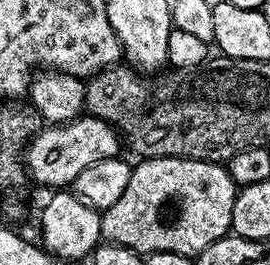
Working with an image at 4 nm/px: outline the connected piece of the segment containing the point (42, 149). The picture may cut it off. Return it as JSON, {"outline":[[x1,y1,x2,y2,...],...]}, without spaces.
{"outline":[[80,116,74,122,64,122,62,124,51,124,39,131,25,147,25,170,35,182,40,182,43,186,50,188,67,188,74,183,77,176,85,171,85,168,95,161,116,157,121,150,121,138,114,126,108,124,100,118,90,116]]}

